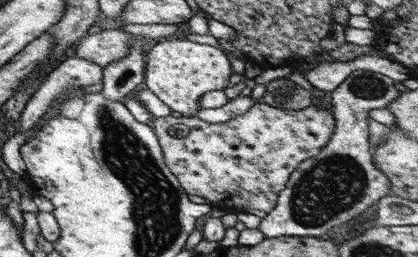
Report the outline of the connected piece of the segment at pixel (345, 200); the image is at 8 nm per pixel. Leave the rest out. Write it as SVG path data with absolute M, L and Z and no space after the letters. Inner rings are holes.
M355 70L330 92L331 114L335 119L333 134L313 158L298 164L289 175L275 206L261 218L256 228L264 238L319 237L389 194L389 180L375 168L367 144L367 112L373 108L387 108L387 103L399 95L393 84L394 80L383 74Z

